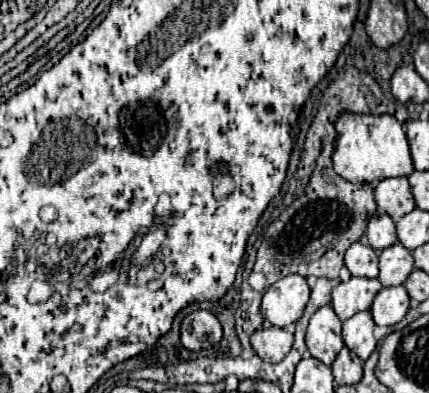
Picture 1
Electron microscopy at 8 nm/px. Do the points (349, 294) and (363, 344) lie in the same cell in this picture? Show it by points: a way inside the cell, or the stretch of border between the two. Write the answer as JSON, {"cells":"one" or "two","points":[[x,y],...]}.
{"cells":"two","points":[[342,322],[353,317],[355,313],[360,313],[361,311],[370,311]]}

